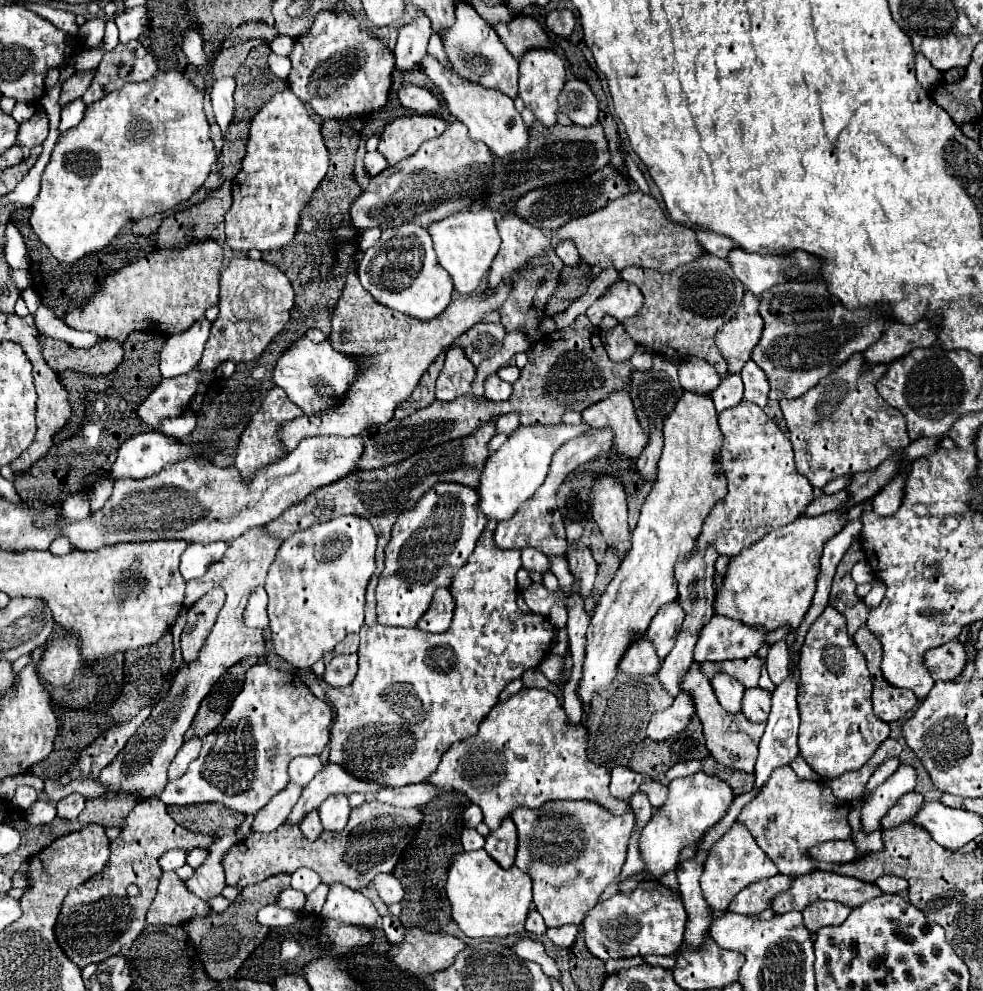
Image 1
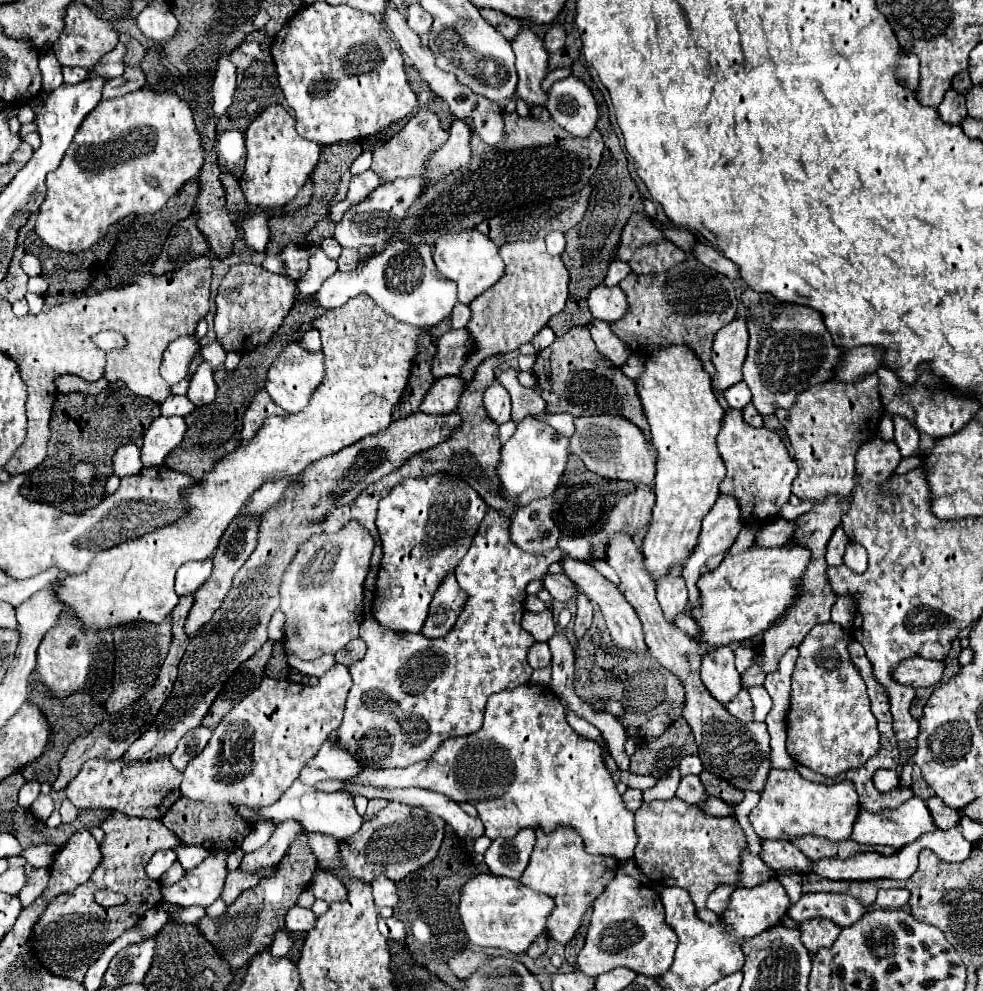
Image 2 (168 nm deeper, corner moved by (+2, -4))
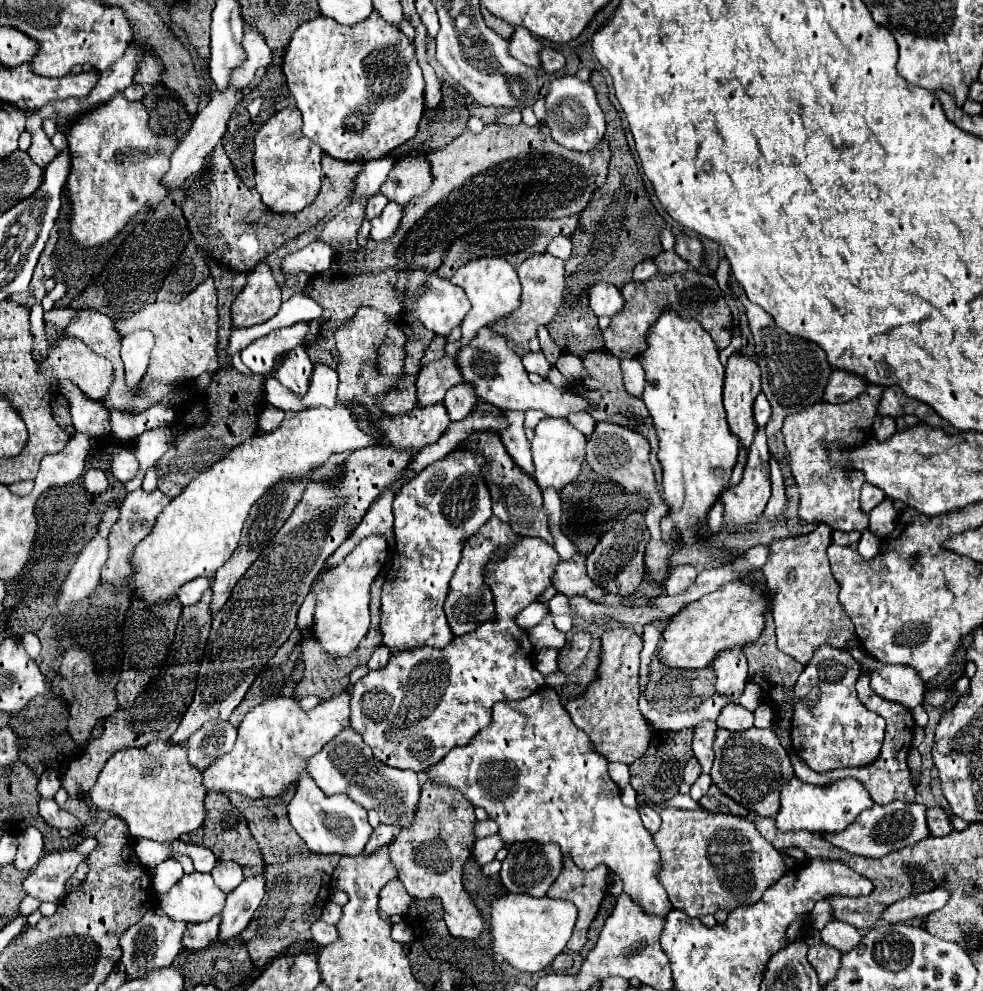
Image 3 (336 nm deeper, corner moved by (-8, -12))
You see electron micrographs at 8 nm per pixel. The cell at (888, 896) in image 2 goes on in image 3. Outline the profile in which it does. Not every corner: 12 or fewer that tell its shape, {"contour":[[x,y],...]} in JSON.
{"contour":[[944,888],[912,894],[890,904],[882,920],[906,922],[940,910]]}

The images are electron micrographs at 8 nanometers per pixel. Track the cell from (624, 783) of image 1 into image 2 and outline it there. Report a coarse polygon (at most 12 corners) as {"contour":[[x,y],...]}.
{"contour":[[628,788],[622,800],[630,812],[642,806],[642,790]]}

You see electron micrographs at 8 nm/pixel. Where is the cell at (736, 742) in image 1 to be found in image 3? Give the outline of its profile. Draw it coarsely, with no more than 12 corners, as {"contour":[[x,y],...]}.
{"contour":[[718,728],[712,782],[772,818],[794,778],[776,732]]}

